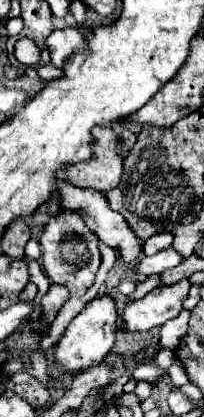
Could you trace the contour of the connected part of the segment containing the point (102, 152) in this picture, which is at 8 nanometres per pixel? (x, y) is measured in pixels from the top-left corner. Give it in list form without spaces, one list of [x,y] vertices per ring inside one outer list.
[[[92,129],[92,135],[96,139],[94,157],[70,167],[66,171],[68,181],[80,189],[116,189],[124,169],[124,157],[118,153],[122,139],[112,129]]]

